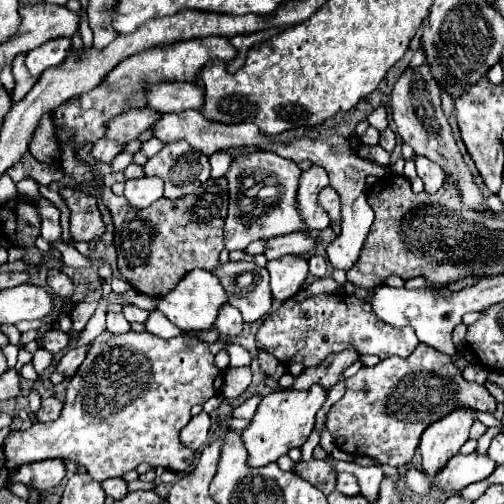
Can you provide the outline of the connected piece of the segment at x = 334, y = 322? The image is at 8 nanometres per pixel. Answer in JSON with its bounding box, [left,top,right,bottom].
[257,294,419,368]

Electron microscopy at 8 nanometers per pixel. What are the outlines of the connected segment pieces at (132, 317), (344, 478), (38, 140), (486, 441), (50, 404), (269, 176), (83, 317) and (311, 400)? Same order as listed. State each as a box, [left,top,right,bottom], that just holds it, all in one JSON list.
[[123,306,149,322],[337,472,359,496],[29,114,59,164],[476,428,499,455],[37,396,63,422],[225,150,309,250],[68,299,101,339],[243,384,327,468]]

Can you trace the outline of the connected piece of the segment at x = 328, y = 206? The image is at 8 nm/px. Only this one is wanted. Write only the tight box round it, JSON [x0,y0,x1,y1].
[319,186,341,222]

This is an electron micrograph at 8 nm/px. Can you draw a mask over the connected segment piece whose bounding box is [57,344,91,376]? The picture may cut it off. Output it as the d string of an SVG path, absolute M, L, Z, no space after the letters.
M85 344L85 346L79 346L79 348L69 348L67 354L59 360L57 364L57 372L63 372L67 376L73 376L75 370L81 366L81 362L85 360L87 352L89 352L91 344Z

